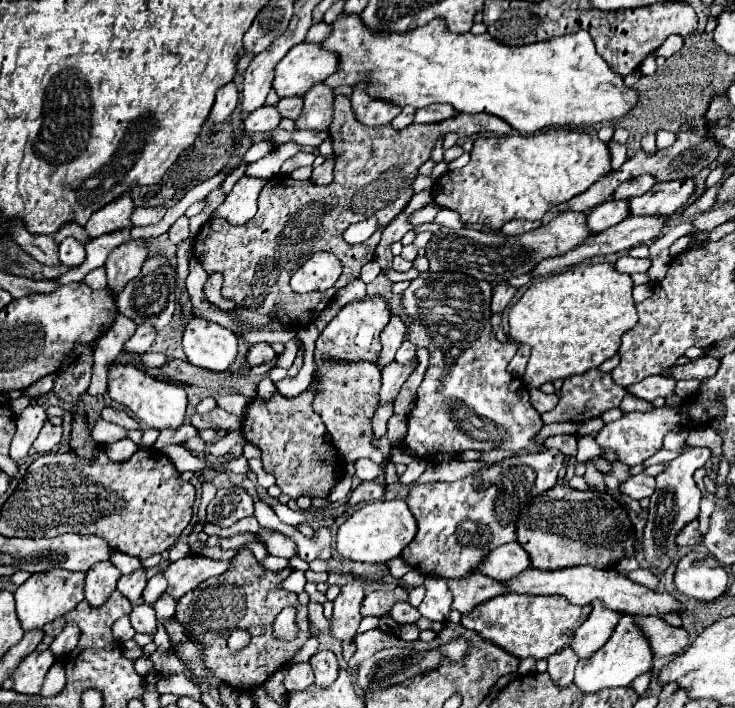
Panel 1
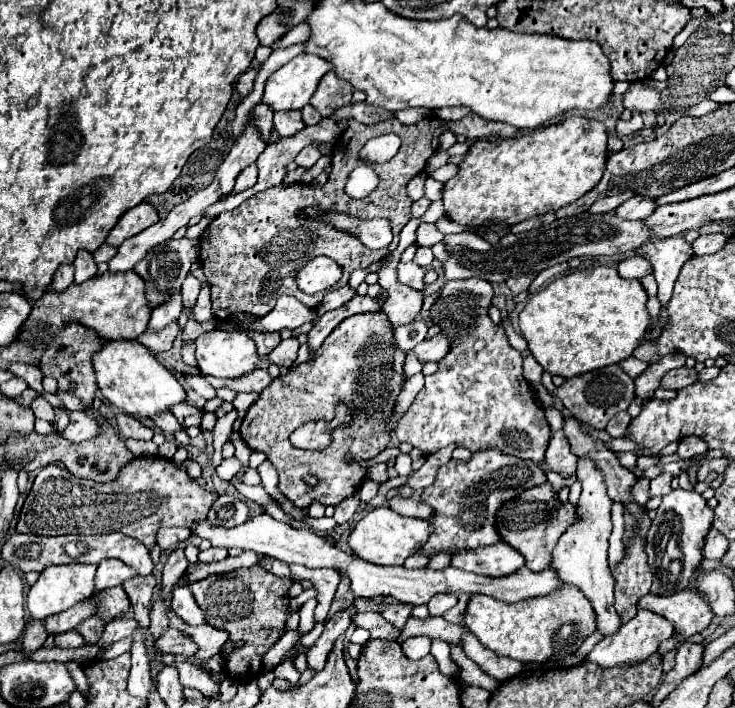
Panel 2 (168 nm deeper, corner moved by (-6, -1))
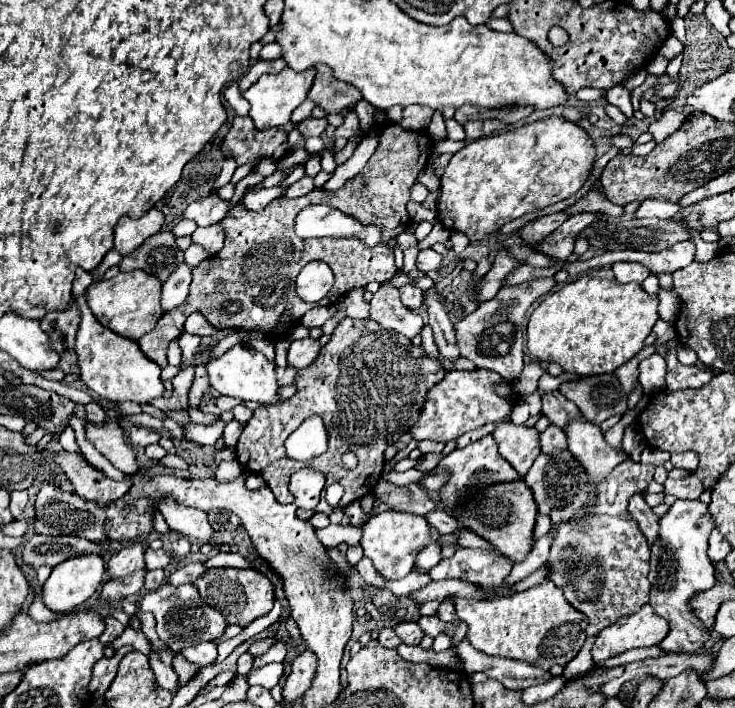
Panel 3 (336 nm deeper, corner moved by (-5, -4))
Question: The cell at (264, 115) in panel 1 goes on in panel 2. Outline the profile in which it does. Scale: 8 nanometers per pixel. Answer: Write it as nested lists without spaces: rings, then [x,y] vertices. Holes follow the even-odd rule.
[[[274,112],[274,130],[278,136],[292,136],[304,128],[300,112]]]

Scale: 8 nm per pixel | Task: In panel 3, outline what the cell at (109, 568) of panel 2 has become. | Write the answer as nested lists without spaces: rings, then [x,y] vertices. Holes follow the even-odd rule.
[[[131,543],[127,547],[123,547],[117,555],[113,555],[109,559],[109,575],[111,579],[119,579],[119,577],[125,577],[137,569],[143,569],[145,567],[145,561],[143,561],[143,555],[147,551],[149,545],[145,543]]]

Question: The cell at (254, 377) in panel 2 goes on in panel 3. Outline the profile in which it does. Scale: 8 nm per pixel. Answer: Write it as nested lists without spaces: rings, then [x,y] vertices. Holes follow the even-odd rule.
[[[281,367],[281,369],[277,369],[279,385],[291,385],[295,377],[297,377],[297,369],[295,367],[285,367],[285,369]]]

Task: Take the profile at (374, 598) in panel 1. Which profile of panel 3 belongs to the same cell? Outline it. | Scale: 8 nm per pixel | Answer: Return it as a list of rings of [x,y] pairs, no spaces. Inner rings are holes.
[[[399,621],[393,629],[395,629],[395,633],[401,637],[401,641],[405,645],[419,645],[421,639],[425,637],[421,627],[417,623],[411,623],[411,621]]]

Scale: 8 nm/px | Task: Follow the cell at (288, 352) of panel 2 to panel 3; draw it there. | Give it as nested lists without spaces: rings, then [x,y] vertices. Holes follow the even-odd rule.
[[[311,337],[301,339],[301,341],[293,341],[289,347],[289,353],[287,353],[287,363],[297,369],[309,367],[309,363],[313,363],[317,359],[319,351],[321,351],[321,343]]]

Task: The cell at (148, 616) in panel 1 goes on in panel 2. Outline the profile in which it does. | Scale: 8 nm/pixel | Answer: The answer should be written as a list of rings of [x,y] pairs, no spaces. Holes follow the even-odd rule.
[[[168,628],[158,640],[156,640],[156,650],[160,652],[172,652],[172,654],[184,654],[186,658],[196,652],[196,644],[192,638],[184,632],[178,632],[176,628]]]

